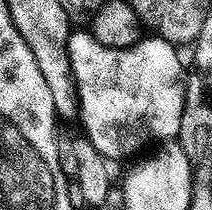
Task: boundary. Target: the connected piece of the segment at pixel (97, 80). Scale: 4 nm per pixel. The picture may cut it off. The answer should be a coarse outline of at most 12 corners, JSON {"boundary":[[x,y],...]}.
{"boundary":[[69,33],[84,139],[110,162],[169,142],[187,68],[156,34]]}

